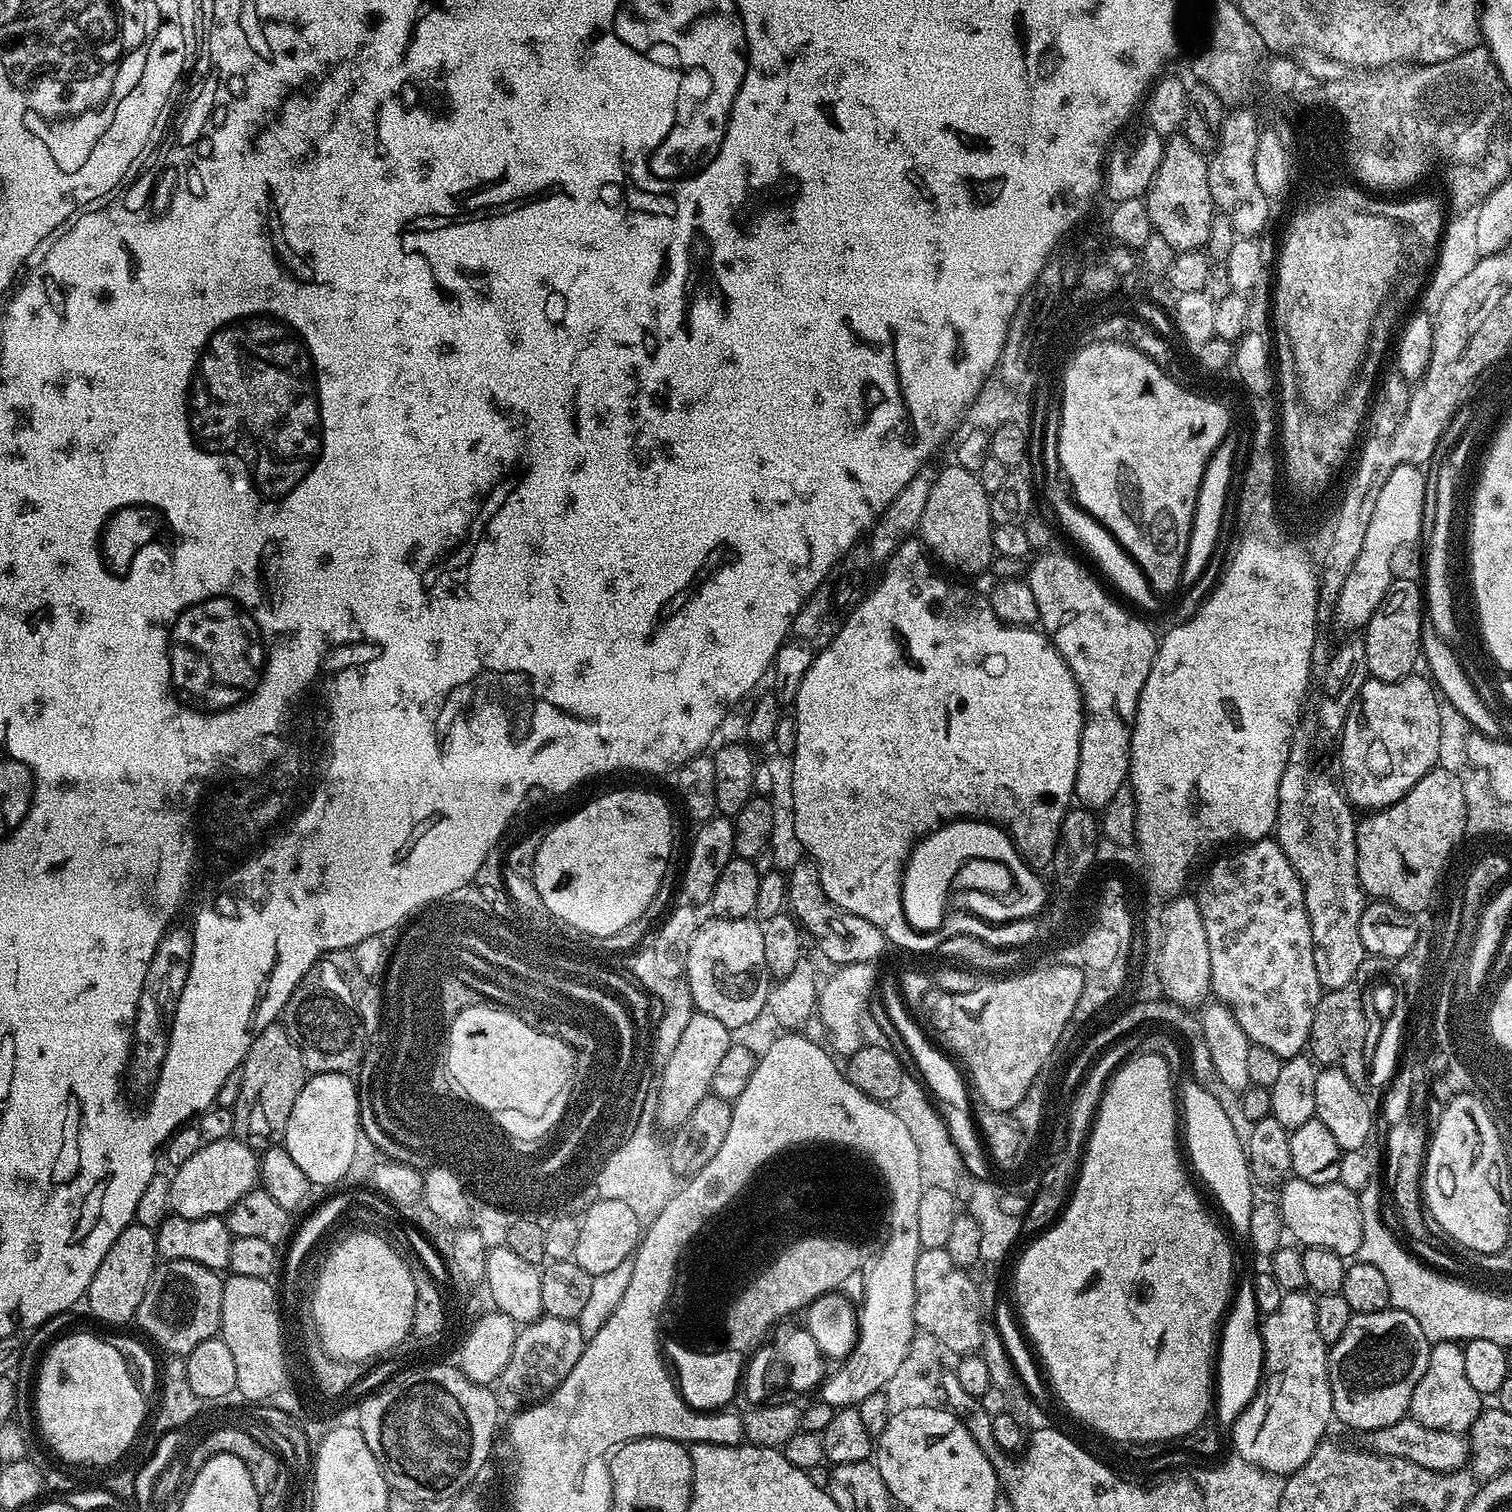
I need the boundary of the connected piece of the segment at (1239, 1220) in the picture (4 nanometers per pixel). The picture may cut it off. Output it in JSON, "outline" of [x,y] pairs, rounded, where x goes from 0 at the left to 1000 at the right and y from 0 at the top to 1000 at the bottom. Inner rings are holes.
{"outline":[[[785,716],[779,720],[779,730],[782,733],[782,754],[786,756],[784,765],[791,772],[792,777],[796,780],[798,785],[802,788],[803,793],[807,796],[810,804],[821,816],[827,811],[828,792],[828,774],[825,773],[825,763],[823,755],[817,749],[810,730],[798,719]]]}

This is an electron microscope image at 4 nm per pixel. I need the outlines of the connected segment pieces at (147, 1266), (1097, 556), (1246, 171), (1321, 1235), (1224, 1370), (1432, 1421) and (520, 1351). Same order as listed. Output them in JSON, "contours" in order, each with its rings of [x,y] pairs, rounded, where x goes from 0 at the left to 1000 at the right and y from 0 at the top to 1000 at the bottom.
{"contours":[[[[89,808],[83,811],[83,813],[75,819],[75,824],[70,827],[70,832],[67,832],[67,837],[65,837],[65,843],[62,843],[60,848],[57,855],[59,866],[69,876],[87,874],[94,861],[94,856],[97,856],[97,851],[99,851],[104,835],[103,814]]],[[[692,290],[691,297],[690,298],[690,308],[690,313],[692,313],[692,319],[689,321],[689,325],[690,325],[692,332],[697,337],[697,340],[702,349],[707,352],[707,353],[720,364],[720,369],[728,375],[728,379],[727,378],[727,380],[729,382],[736,390],[738,388],[739,390],[741,392],[740,394],[743,395],[747,400],[752,399],[753,401],[757,402],[761,406],[764,405],[765,403],[763,401],[763,397],[762,397],[762,394],[765,391],[763,390],[762,386],[758,382],[758,380],[749,371],[749,368],[737,357],[734,353],[734,351],[731,351],[731,348],[729,348],[726,346],[722,341],[712,333],[709,327],[709,321],[704,314],[703,310],[702,310],[701,307],[693,307],[693,296],[695,294],[696,293]]],[[[819,70],[815,71],[815,75],[813,73],[807,81],[806,92],[804,93],[803,100],[801,101],[802,103],[800,103],[799,106],[799,122],[804,140],[808,143],[813,144],[813,149],[816,149],[818,155],[823,157],[829,157],[829,152],[831,151],[837,151],[835,147],[837,142],[836,133],[839,132],[839,130],[835,128],[835,126],[832,123],[832,118],[829,118],[829,99],[834,87],[834,83],[829,75],[823,75]]],[[[856,779],[849,781],[846,786],[845,797],[849,812],[860,823],[866,825],[879,825],[890,832],[896,831],[901,824],[901,798],[899,790],[886,782],[877,784],[869,784]]],[[[828,844],[819,846],[815,860],[809,874],[806,886],[804,906],[806,918],[803,919],[803,934],[810,943],[817,941],[818,937],[825,931],[826,927],[833,920],[835,912],[836,886],[833,868],[829,860]]],[[[950,886],[947,889],[946,898],[943,901],[943,909],[938,911],[938,917],[935,917],[935,922],[933,925],[931,931],[933,938],[946,946],[956,946],[957,947],[970,948],[970,944],[977,941],[980,933],[980,924],[975,917],[972,917],[970,911],[970,901],[968,891],[962,886]]],[[[360,870],[346,876],[342,880],[340,893],[338,894],[337,900],[331,912],[331,916],[333,915],[336,920],[345,925],[351,925],[350,926],[355,925],[362,920],[367,920],[382,903],[382,898],[386,894],[387,888],[384,878],[380,873]]]]}

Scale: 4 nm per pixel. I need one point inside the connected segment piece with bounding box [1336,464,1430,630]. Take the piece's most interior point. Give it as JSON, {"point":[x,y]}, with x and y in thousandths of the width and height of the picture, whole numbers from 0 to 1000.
{"point":[925,341]}

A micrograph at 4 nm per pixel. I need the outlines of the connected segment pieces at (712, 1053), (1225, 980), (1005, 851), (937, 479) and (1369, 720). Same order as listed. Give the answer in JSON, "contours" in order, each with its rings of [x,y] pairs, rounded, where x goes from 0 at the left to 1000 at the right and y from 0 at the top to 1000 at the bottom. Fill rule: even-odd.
{"contours":[[[[460,669],[458,672],[452,675],[453,681],[446,697],[442,702],[438,704],[439,717],[435,720],[435,733],[438,735],[438,740],[442,745],[450,743],[464,726],[467,726],[471,722],[472,708],[476,700],[480,698],[480,694],[485,690],[485,683],[475,673],[470,673],[470,671]]],[[[837,554],[835,556],[829,556],[820,560],[818,563],[815,563],[813,566],[807,566],[802,571],[802,575],[796,579],[796,583],[794,585],[794,590],[790,591],[791,599],[795,604],[795,612],[798,612],[798,624],[800,625],[800,647],[802,647],[801,655],[806,662],[812,665],[815,670],[819,673],[819,677],[825,685],[826,688],[832,692],[837,692],[837,694],[843,694],[848,700],[859,698],[865,693],[865,685],[869,676],[869,671],[872,668],[872,663],[874,658],[874,654],[872,649],[872,641],[869,639],[869,626],[866,618],[866,607],[864,602],[864,594],[862,593],[862,587],[851,565],[848,565],[847,559],[843,555]]],[[[635,545],[635,548],[627,548],[627,550],[622,550],[622,553],[617,553],[606,563],[606,569],[603,569],[603,573],[601,576],[601,587],[599,587],[598,595],[601,598],[601,606],[603,606],[603,610],[608,611],[608,614],[622,613],[626,603],[625,602],[627,592],[631,585],[634,569],[646,569],[654,570],[665,569],[670,575],[671,582],[668,591],[664,596],[657,593],[653,594],[654,598],[659,600],[654,605],[659,608],[663,606],[666,610],[682,608],[687,605],[693,597],[693,586],[685,579],[686,576],[681,573],[679,569],[673,563],[671,558],[665,552],[656,550],[656,548],[648,548],[648,545]]],[[[631,306],[628,306],[628,310],[618,313],[615,329],[612,329],[612,337],[610,337],[607,354],[612,363],[622,374],[628,373],[628,375],[636,376],[638,378],[648,378],[650,376],[651,378],[655,374],[657,367],[657,347],[655,340],[654,327],[654,325],[649,324],[649,319],[646,313],[636,311]]],[[[933,446],[929,447],[925,450],[913,450],[909,448],[905,448],[899,454],[899,458],[897,460],[897,463],[894,466],[894,469],[892,471],[892,474],[889,476],[889,481],[885,487],[885,489],[886,489],[886,508],[889,510],[888,523],[897,535],[912,536],[918,534],[919,532],[927,528],[946,509],[949,507],[952,501],[952,466],[950,456],[944,446]]]]}

